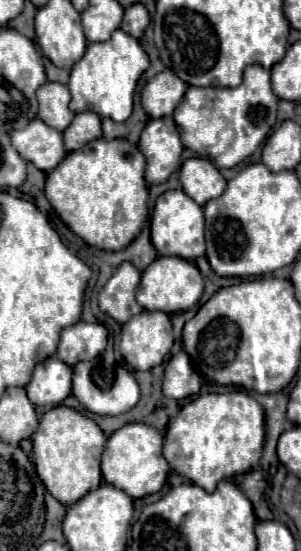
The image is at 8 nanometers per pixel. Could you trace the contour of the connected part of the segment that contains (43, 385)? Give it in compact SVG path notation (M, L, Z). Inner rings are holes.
M57 357L37 363L25 391L33 405L59 405L71 395L71 367Z

